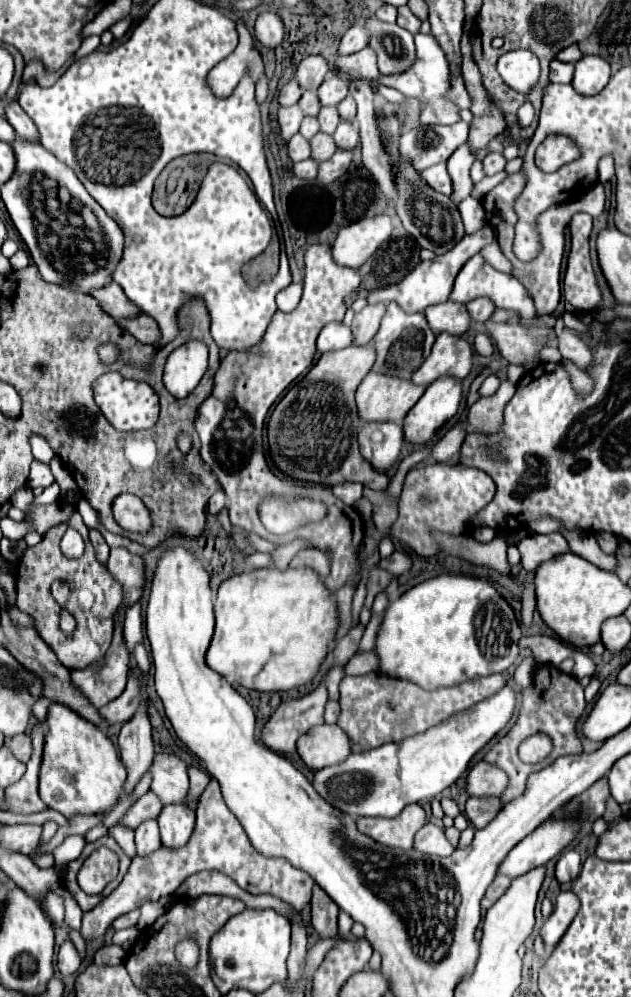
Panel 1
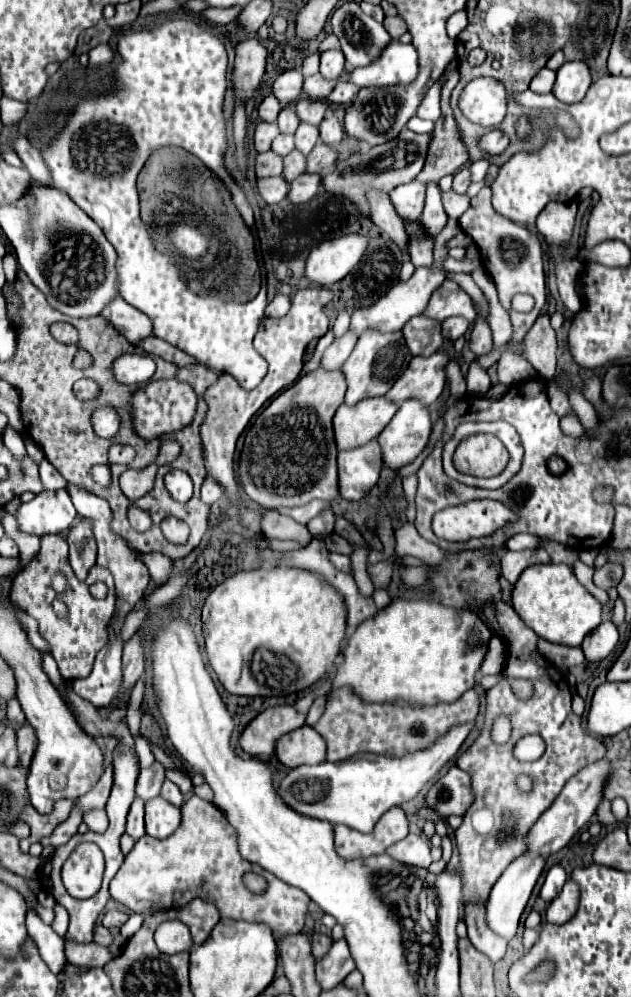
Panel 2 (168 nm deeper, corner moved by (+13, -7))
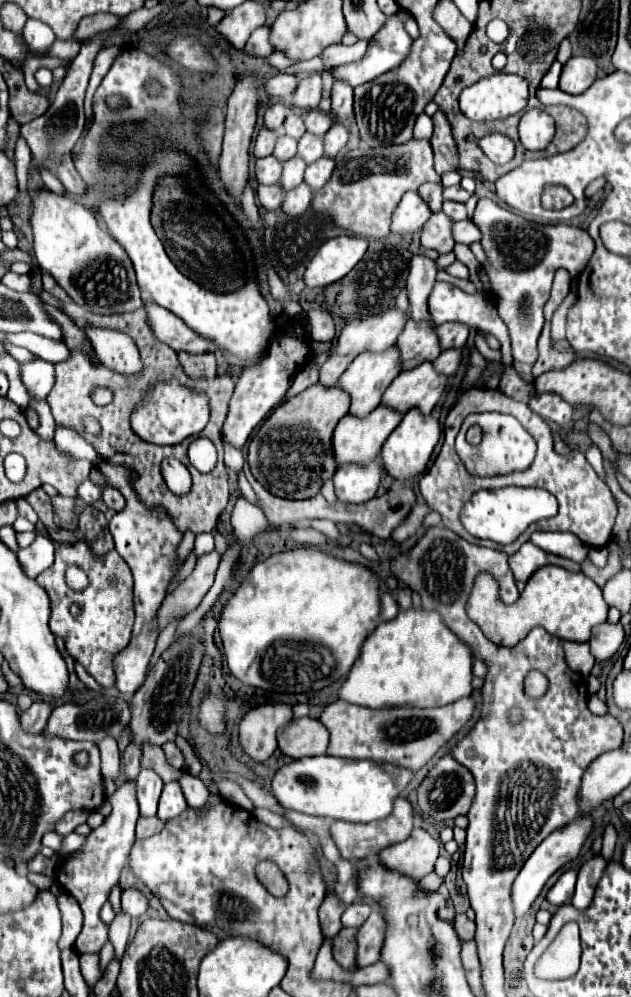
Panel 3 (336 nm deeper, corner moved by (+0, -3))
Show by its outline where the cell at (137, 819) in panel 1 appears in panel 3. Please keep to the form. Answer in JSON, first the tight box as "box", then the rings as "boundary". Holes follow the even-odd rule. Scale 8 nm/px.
{"box":[162,741,184,769],"boundary":[[[174,741],[164,743],[164,745],[162,745],[162,749],[164,749],[164,753],[166,753],[168,761],[170,761],[174,767],[178,767],[178,769],[182,769],[182,767],[184,767],[184,755],[182,755],[182,751],[176,747],[176,743],[174,743]]]}

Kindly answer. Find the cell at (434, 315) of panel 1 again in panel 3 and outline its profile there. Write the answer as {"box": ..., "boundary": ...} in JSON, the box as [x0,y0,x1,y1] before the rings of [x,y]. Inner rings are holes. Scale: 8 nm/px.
{"box":[396,321,440,369],"boundary":[[[408,321],[396,341],[396,347],[400,351],[402,369],[414,369],[424,361],[434,361],[440,355],[438,337],[434,335],[432,323]]]}

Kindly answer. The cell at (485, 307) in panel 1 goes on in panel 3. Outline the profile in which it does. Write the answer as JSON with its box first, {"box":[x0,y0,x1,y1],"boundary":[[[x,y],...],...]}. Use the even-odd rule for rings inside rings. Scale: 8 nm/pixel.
{"box":[434,323,468,351],"boundary":[[[444,323],[444,325],[434,327],[434,331],[438,335],[438,343],[440,343],[442,351],[460,349],[460,347],[464,347],[464,343],[468,339],[468,327],[462,323]]]}

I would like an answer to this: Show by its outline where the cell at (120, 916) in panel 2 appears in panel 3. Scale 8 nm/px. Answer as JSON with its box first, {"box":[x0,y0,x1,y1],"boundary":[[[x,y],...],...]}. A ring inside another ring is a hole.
{"box":[122,889,148,917],"boundary":[[[126,889],[122,891],[122,909],[128,911],[132,917],[140,917],[148,909],[148,899],[140,889]]]}

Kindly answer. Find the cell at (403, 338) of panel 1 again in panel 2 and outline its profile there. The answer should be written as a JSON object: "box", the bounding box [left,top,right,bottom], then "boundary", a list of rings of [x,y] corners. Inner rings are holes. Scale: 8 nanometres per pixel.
{"box":[343,329,411,405],"boundary":[[[377,329],[363,331],[353,353],[343,365],[345,379],[347,379],[345,403],[355,405],[365,397],[385,395],[393,387],[397,377],[409,367],[409,361],[411,361],[411,353],[407,351],[407,343],[401,331],[395,331],[395,333],[381,333]]]}

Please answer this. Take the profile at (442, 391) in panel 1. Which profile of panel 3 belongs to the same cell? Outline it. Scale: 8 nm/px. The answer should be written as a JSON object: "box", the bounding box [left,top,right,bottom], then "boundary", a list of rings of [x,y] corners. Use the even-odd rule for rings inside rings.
{"box":[382,409,440,481],"boundary":[[[410,409],[400,425],[392,431],[392,435],[386,439],[384,447],[382,447],[382,465],[386,469],[386,473],[392,477],[392,479],[400,479],[400,481],[406,481],[406,479],[412,479],[416,475],[422,475],[428,467],[428,461],[430,461],[430,455],[436,447],[440,439],[440,425],[438,421],[432,417],[432,415],[422,415],[420,411],[416,409]]]}

